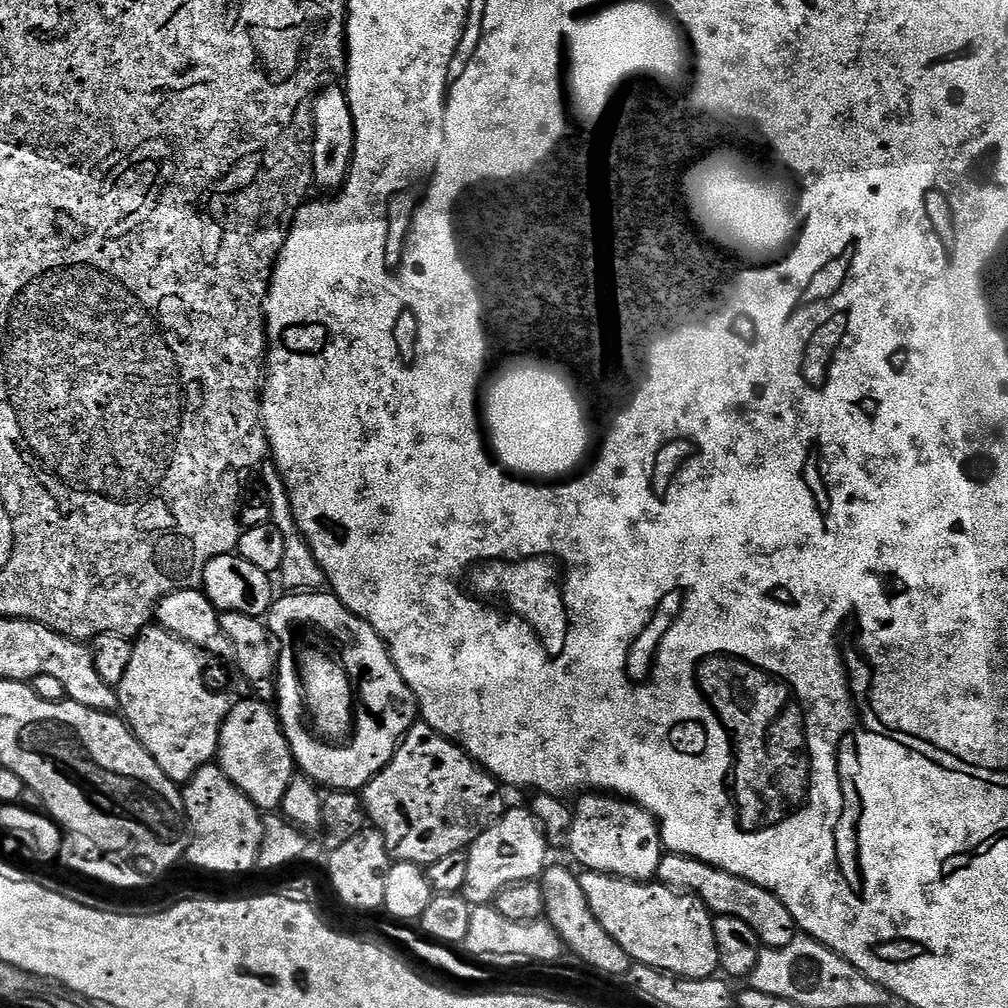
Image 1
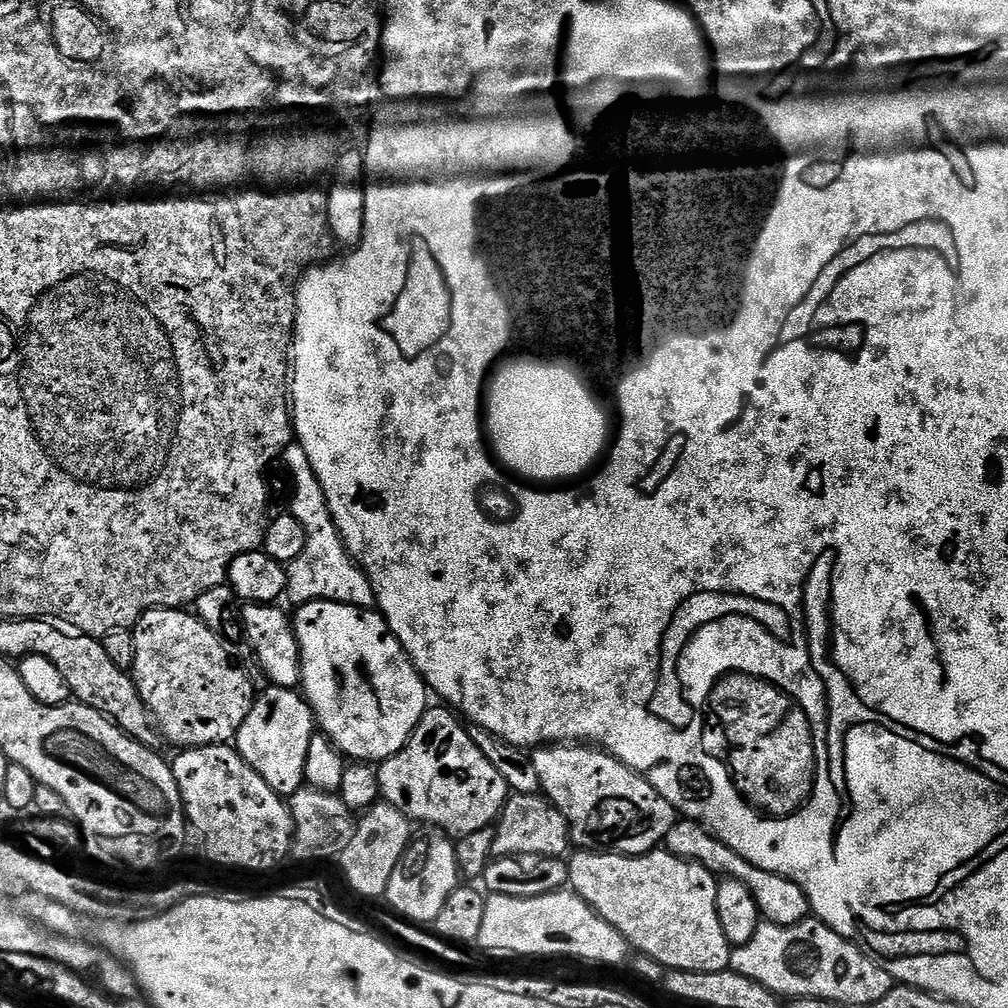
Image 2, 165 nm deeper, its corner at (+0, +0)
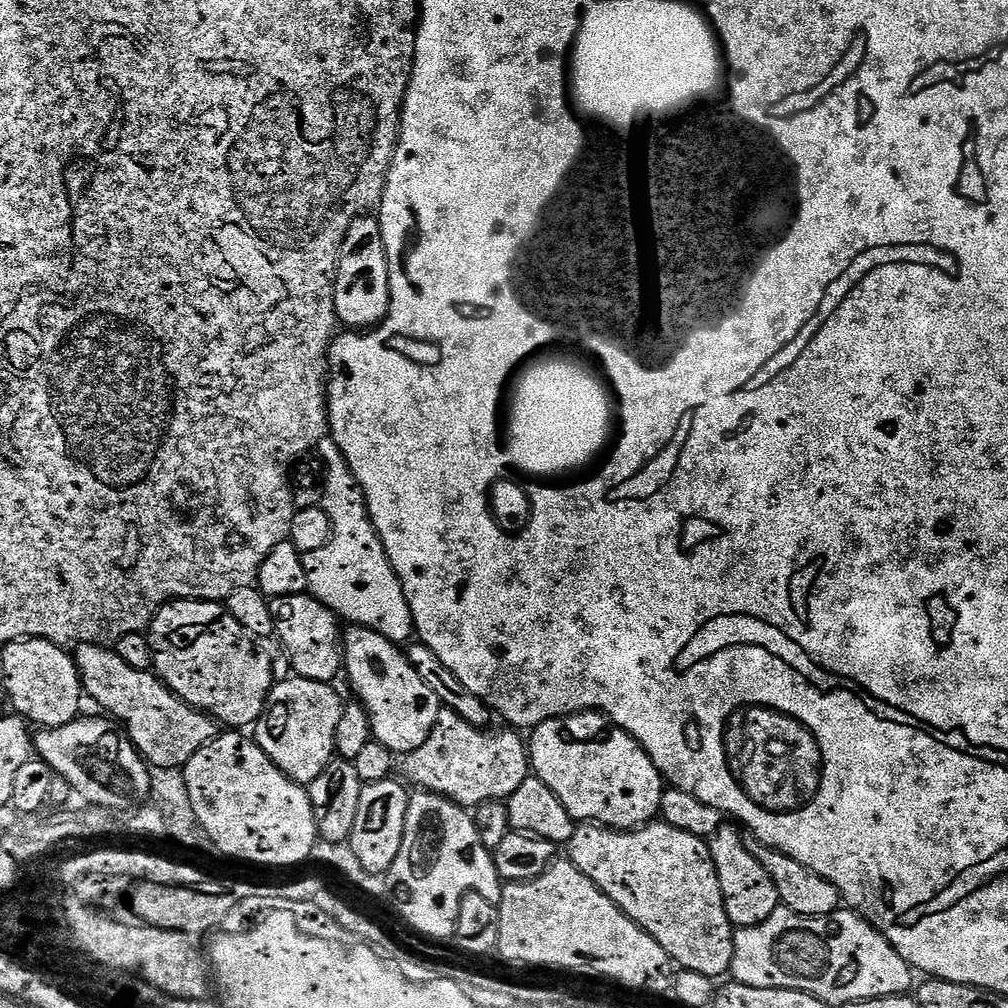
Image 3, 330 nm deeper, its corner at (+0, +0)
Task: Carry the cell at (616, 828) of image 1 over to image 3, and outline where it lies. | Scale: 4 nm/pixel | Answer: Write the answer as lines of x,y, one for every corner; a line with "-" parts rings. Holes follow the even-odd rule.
575,712
542,722
531,729
527,741
531,771
554,792
554,798
577,822
598,824
602,828
635,830
659,817
666,781
644,753
644,748
626,730
617,728
602,712

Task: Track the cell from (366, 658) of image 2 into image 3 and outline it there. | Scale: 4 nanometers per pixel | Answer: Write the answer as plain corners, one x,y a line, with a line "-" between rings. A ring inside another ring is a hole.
349,627
342,636
342,668
346,676
348,672
348,680
356,691
355,699
370,718
372,740
375,743
386,746
394,754
407,754
418,750
418,746
426,742
440,717
442,705
438,694
434,694
434,690
422,682
418,670
414,670
407,655
397,645
369,628

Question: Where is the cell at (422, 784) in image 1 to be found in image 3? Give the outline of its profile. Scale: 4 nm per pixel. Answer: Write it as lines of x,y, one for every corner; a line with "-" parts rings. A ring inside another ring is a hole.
447,710
441,711
436,720
434,730
418,750
407,753
402,760
404,772
416,783
417,789
433,792
439,796
445,796
447,800
453,800
465,810
475,810
479,804
485,804
491,800
507,801
509,796
522,786
522,782
530,774
530,761
526,740
519,731
504,730
508,732
496,732
493,736
487,736
487,731
474,727
470,722
458,718
458,714

